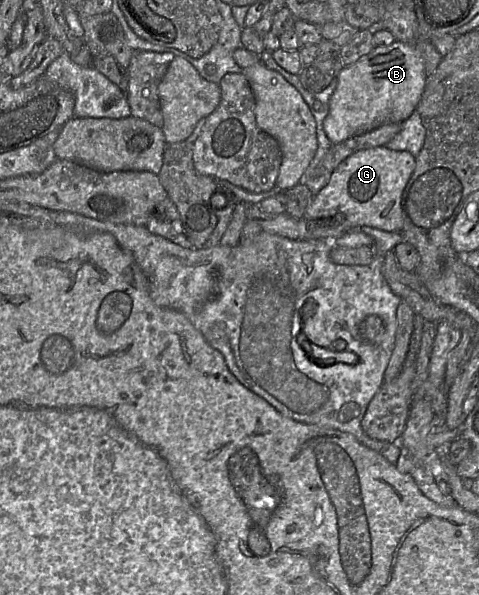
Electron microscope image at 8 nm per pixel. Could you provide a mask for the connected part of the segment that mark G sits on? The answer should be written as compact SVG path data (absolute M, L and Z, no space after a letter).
M385 146L358 151L331 172L329 182L313 196L303 218L307 223L317 225L327 225L330 221L331 228L362 228L367 225L401 233L402 194L415 166L416 157L407 151Z

